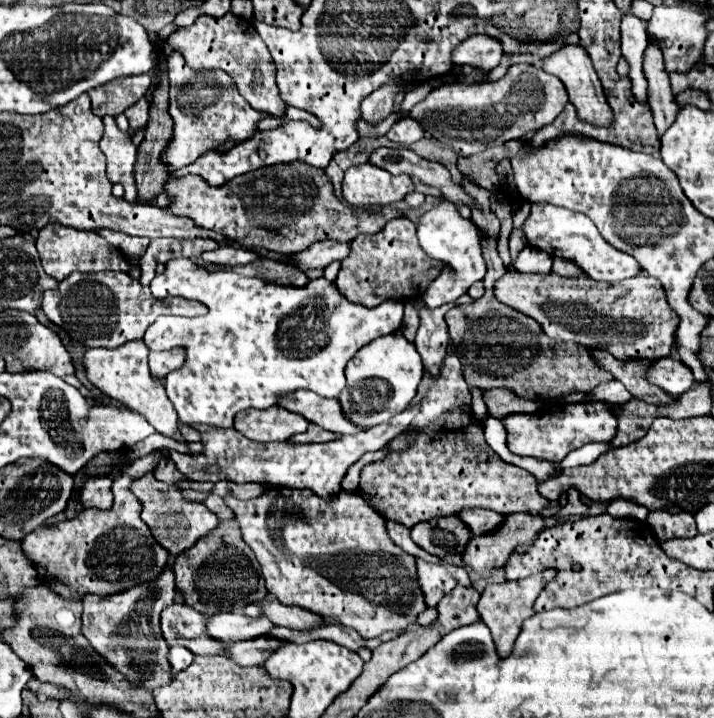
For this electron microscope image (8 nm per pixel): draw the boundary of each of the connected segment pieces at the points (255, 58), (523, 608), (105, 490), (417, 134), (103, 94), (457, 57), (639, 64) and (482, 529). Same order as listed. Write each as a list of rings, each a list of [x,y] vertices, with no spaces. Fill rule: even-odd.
[[[231,11],[223,15],[223,25],[221,19],[213,17],[199,17],[195,25],[179,29],[169,37],[169,45],[185,57],[187,65],[191,69],[223,69],[227,71],[235,83],[239,93],[249,101],[253,109],[259,109],[267,113],[269,117],[285,117],[287,103],[281,99],[279,89],[275,85],[275,65],[271,61],[271,53],[263,39],[255,33],[255,27],[251,21],[241,19],[233,15]]]
[[[541,571],[541,573],[531,575],[527,579],[505,581],[505,583],[499,583],[499,585],[487,585],[485,591],[481,593],[481,599],[477,603],[479,617],[491,629],[491,635],[493,635],[495,649],[497,649],[499,657],[509,657],[509,653],[513,649],[513,643],[515,643],[515,639],[519,635],[521,623],[527,617],[533,617],[533,613],[535,613],[533,611],[533,603],[539,597],[539,593],[545,587],[545,583],[549,583],[553,579],[553,575],[555,575],[555,571]]]
[[[95,477],[87,479],[81,489],[81,505],[85,509],[97,507],[97,509],[111,509],[113,505],[113,493],[111,493],[111,479],[109,477]]]
[[[411,117],[399,119],[387,133],[387,139],[395,141],[395,143],[403,143],[403,145],[411,145],[411,143],[419,141],[421,137],[423,137],[423,127]]]
[[[129,75],[129,77],[117,77],[115,81],[109,81],[107,85],[99,85],[89,93],[91,97],[91,109],[97,117],[105,115],[119,115],[127,107],[135,105],[145,91],[149,89],[149,75]]]
[[[487,35],[467,37],[461,45],[457,45],[455,53],[451,53],[453,67],[469,65],[481,73],[489,73],[501,61],[501,43]]]
[[[625,15],[621,23],[621,51],[629,63],[629,79],[635,99],[647,103],[647,79],[643,73],[643,53],[647,49],[645,23],[633,15]]]
[[[465,509],[459,517],[467,521],[471,533],[491,533],[491,529],[497,529],[503,523],[499,513],[487,509]]]

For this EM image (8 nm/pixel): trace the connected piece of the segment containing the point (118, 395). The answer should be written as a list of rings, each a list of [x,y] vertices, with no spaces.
[[[129,341],[127,345],[121,345],[117,349],[87,349],[83,355],[83,369],[87,379],[103,395],[145,415],[145,419],[155,427],[155,431],[175,441],[183,441],[179,433],[179,417],[169,397],[165,395],[163,381],[151,379],[151,371],[147,365],[147,347],[143,345],[143,341]]]

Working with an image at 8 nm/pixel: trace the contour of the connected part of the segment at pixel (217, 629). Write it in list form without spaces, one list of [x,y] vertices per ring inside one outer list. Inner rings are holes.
[[[217,613],[209,619],[207,631],[219,643],[233,643],[233,641],[247,641],[253,637],[267,635],[269,629],[273,627],[275,625],[267,621],[267,617],[251,619],[239,613]]]

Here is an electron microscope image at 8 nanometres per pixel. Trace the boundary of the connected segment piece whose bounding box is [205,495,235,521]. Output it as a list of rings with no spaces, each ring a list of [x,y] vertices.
[[[209,495],[207,497],[207,501],[205,501],[205,505],[223,521],[223,519],[233,519],[235,515],[231,513],[231,509],[225,505],[225,501],[219,497],[219,495]]]

